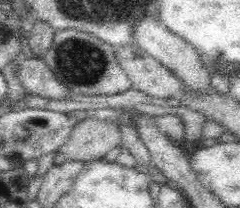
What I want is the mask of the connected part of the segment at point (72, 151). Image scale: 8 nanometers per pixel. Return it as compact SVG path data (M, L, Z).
M87 116L75 123L70 138L59 148L66 160L89 162L102 159L121 143L122 129L118 121L100 121Z

